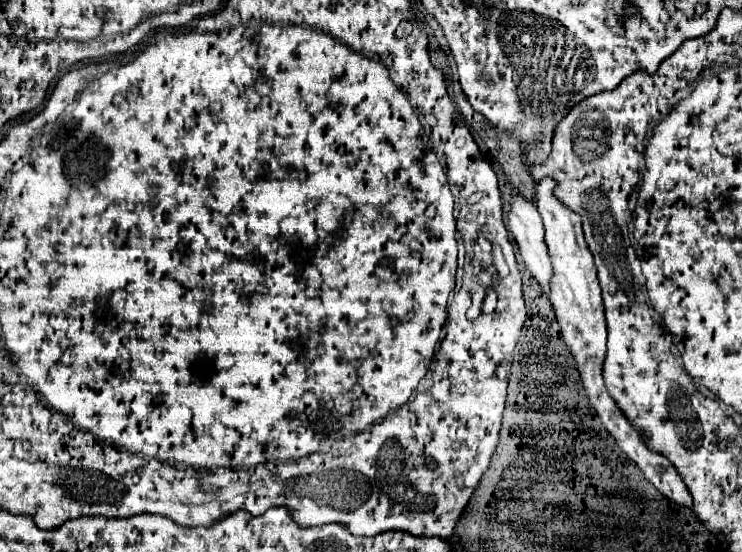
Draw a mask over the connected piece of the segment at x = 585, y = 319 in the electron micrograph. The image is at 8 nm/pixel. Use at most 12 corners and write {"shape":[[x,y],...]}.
{"shape":[[535,184],[553,264],[551,302],[591,408],[645,478],[693,498],[647,450],[603,384],[607,324],[581,218]]}

